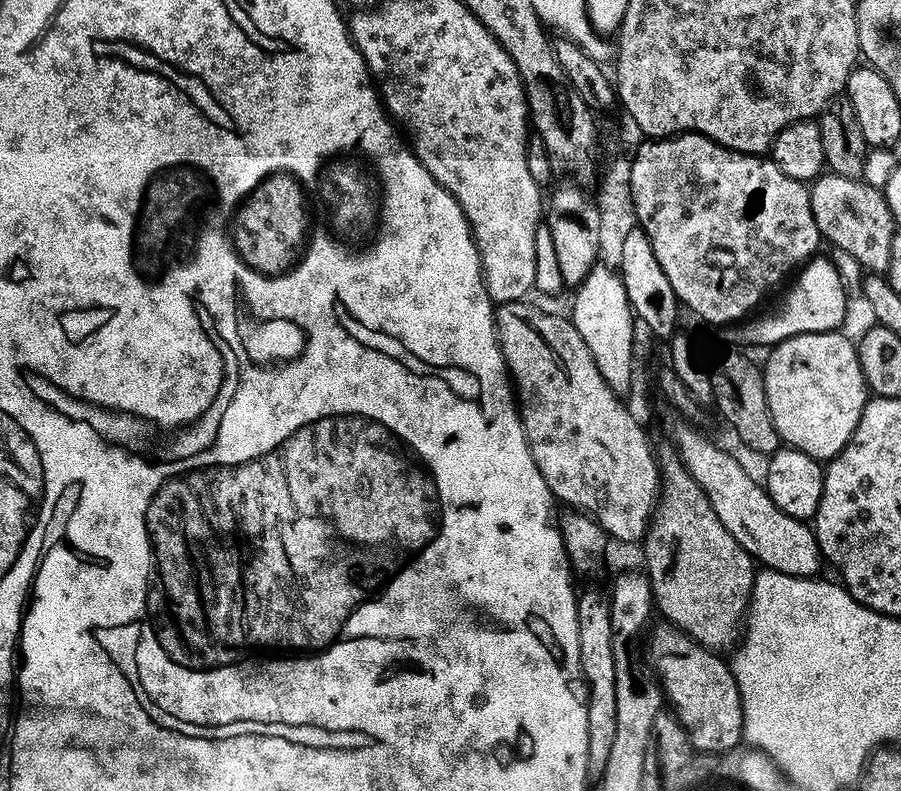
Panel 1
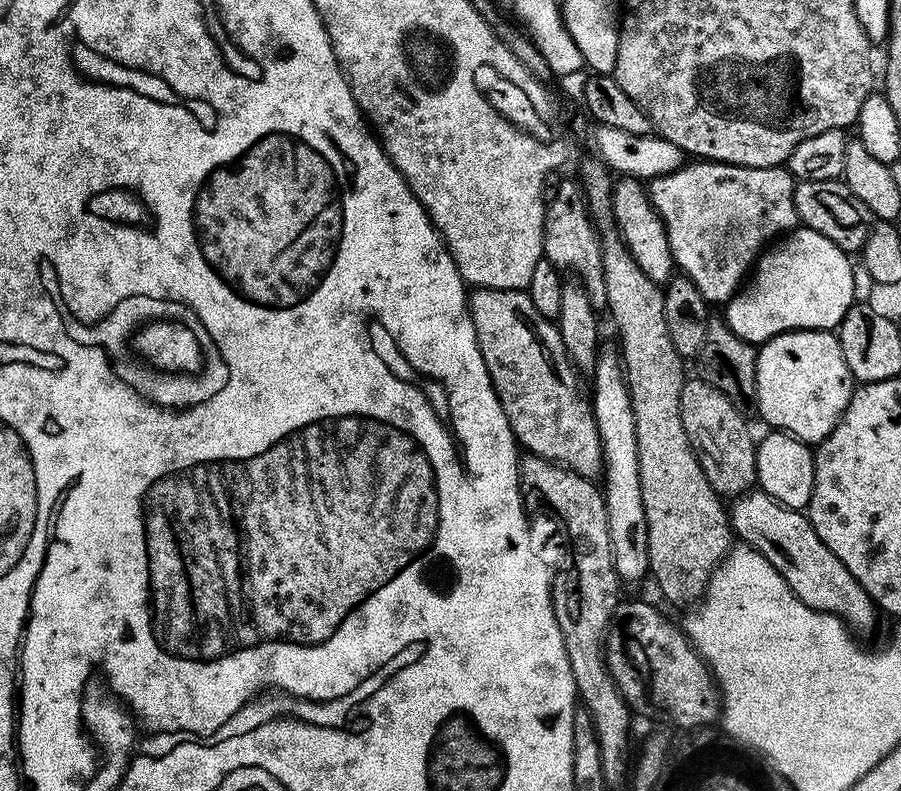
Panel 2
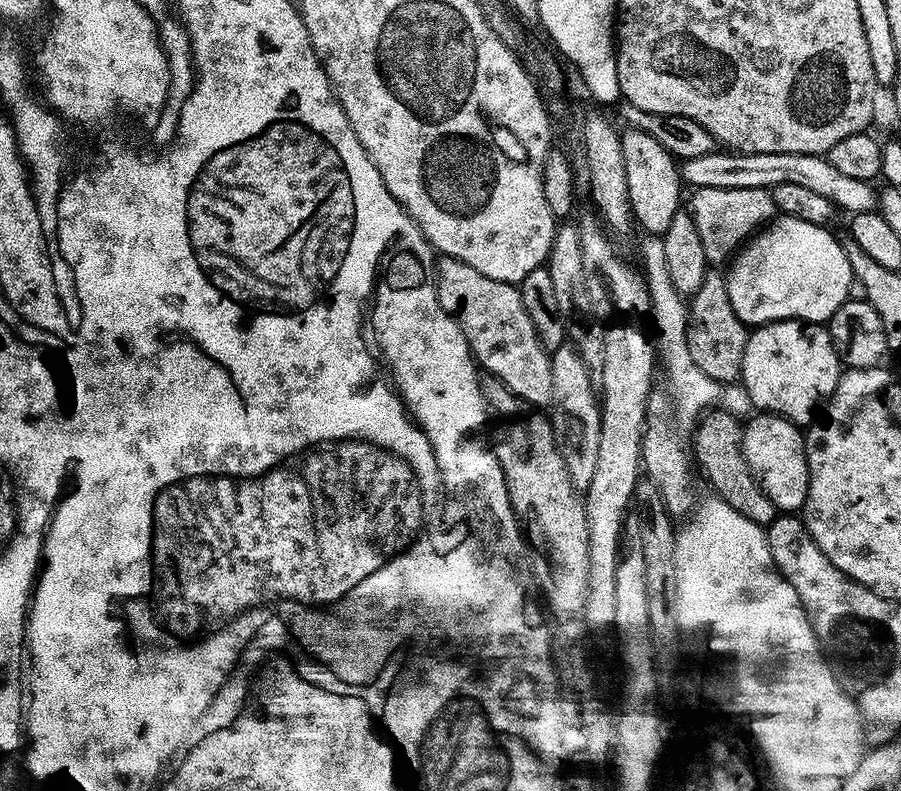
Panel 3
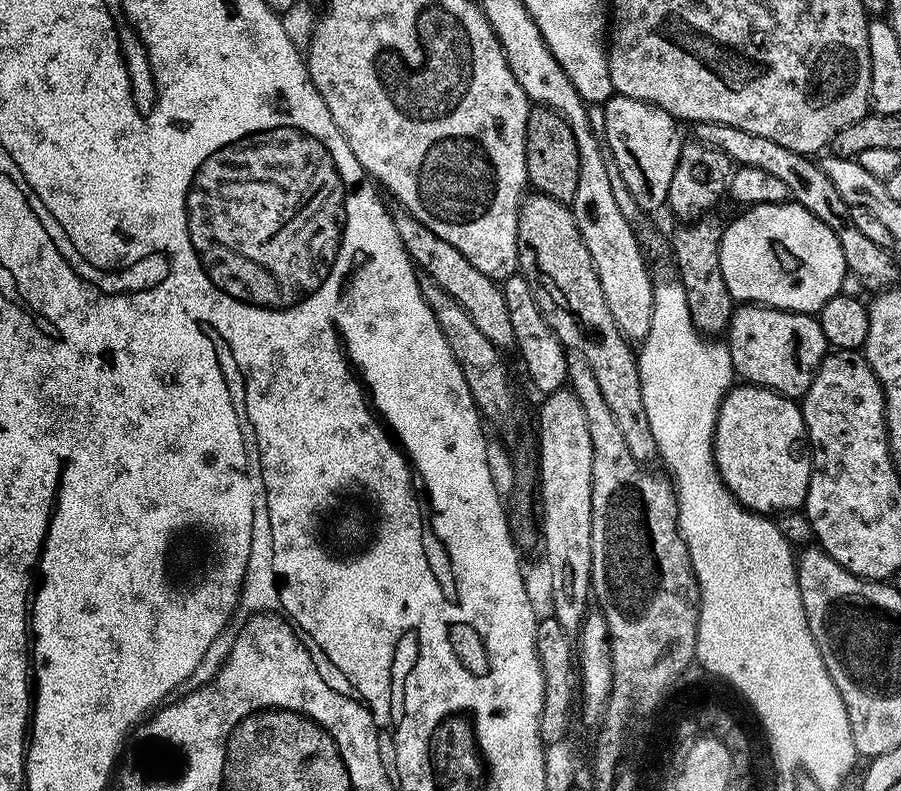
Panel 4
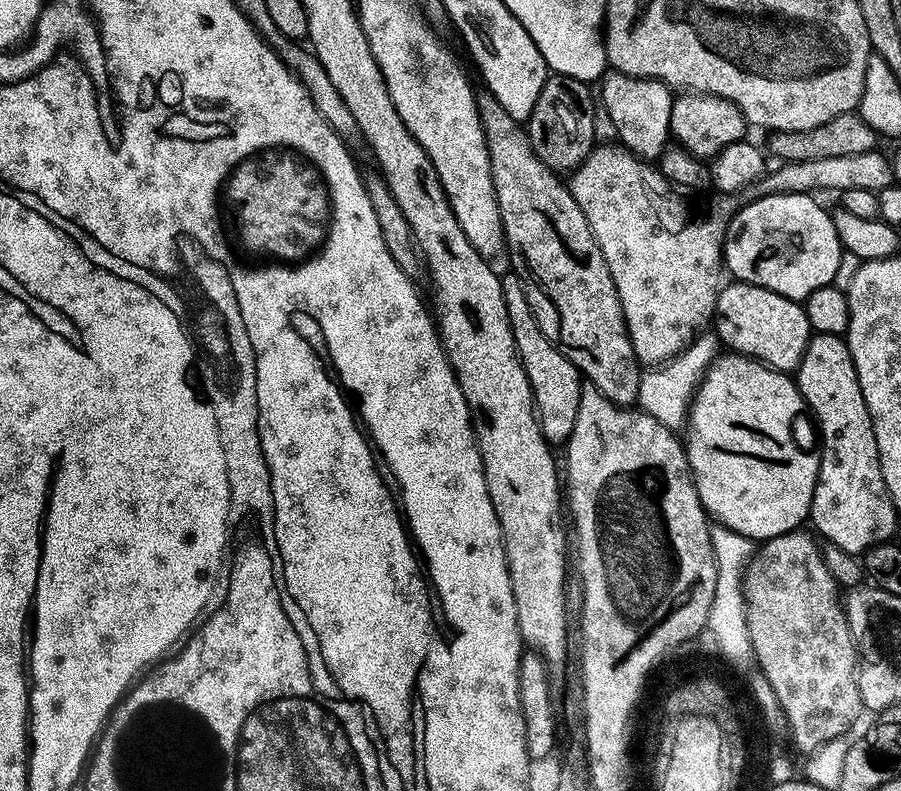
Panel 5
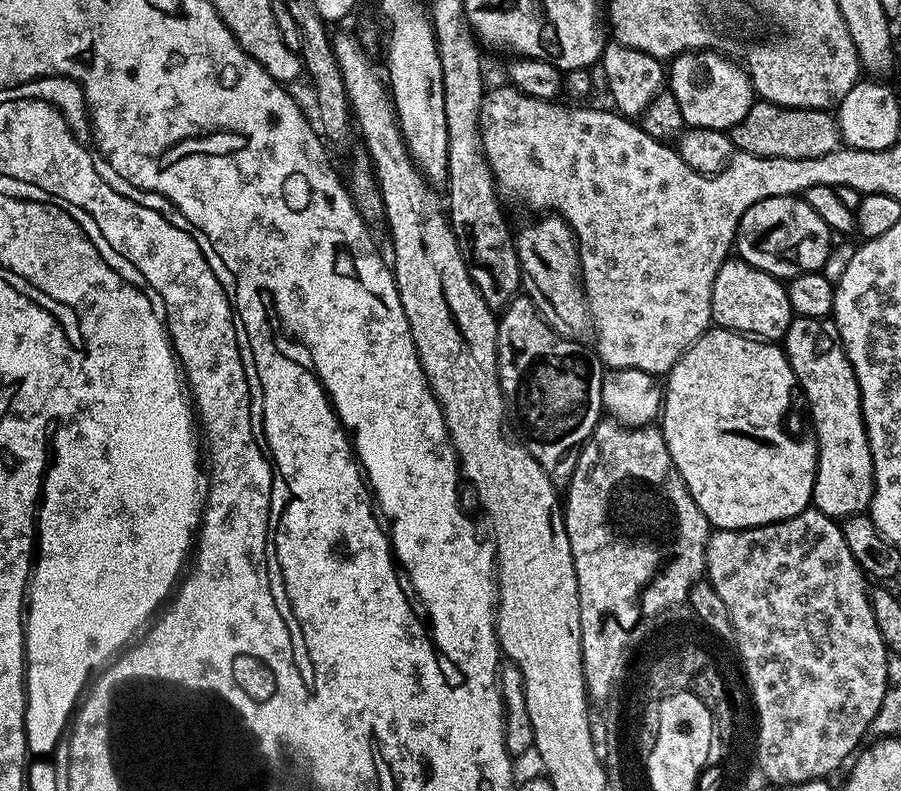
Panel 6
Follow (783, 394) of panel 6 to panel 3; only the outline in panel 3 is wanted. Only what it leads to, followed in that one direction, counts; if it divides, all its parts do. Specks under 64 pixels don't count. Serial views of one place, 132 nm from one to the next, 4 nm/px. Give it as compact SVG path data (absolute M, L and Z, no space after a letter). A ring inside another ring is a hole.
M756 414L749 424L743 425L741 434L741 448L754 479L777 509L788 514L803 509L808 501L808 463L804 437L805 433L797 425L775 414Z

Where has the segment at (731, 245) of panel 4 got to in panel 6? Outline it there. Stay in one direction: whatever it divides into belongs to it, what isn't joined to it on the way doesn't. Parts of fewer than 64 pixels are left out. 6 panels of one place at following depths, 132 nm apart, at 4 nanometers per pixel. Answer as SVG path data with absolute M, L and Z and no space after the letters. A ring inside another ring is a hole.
M771 196L744 211L740 226L736 230L735 247L738 249L739 259L758 266L762 271L777 278L792 278L797 275L796 256L804 260L804 272L814 272L823 269L830 251L828 244L830 226L820 215L808 205L807 199L796 196ZM772 244L776 252L784 256L785 264L780 260L768 260L768 251Z

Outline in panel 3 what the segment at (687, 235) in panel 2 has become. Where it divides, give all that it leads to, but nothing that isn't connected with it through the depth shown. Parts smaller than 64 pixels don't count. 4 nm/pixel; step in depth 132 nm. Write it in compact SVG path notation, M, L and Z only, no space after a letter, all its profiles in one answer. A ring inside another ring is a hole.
M697 188L691 193L690 215L702 238L702 250L709 265L727 265L740 251L742 245L753 234L760 231L777 215L774 198L767 188L750 190L718 190L717 188Z

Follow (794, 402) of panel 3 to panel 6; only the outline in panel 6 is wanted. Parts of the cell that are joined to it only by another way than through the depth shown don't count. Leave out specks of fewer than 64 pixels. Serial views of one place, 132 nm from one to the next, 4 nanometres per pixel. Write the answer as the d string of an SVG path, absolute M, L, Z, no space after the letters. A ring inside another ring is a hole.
M729 258L718 270L712 287L712 318L719 327L747 334L765 342L776 342L787 333L794 313L785 285L777 277L746 260Z

